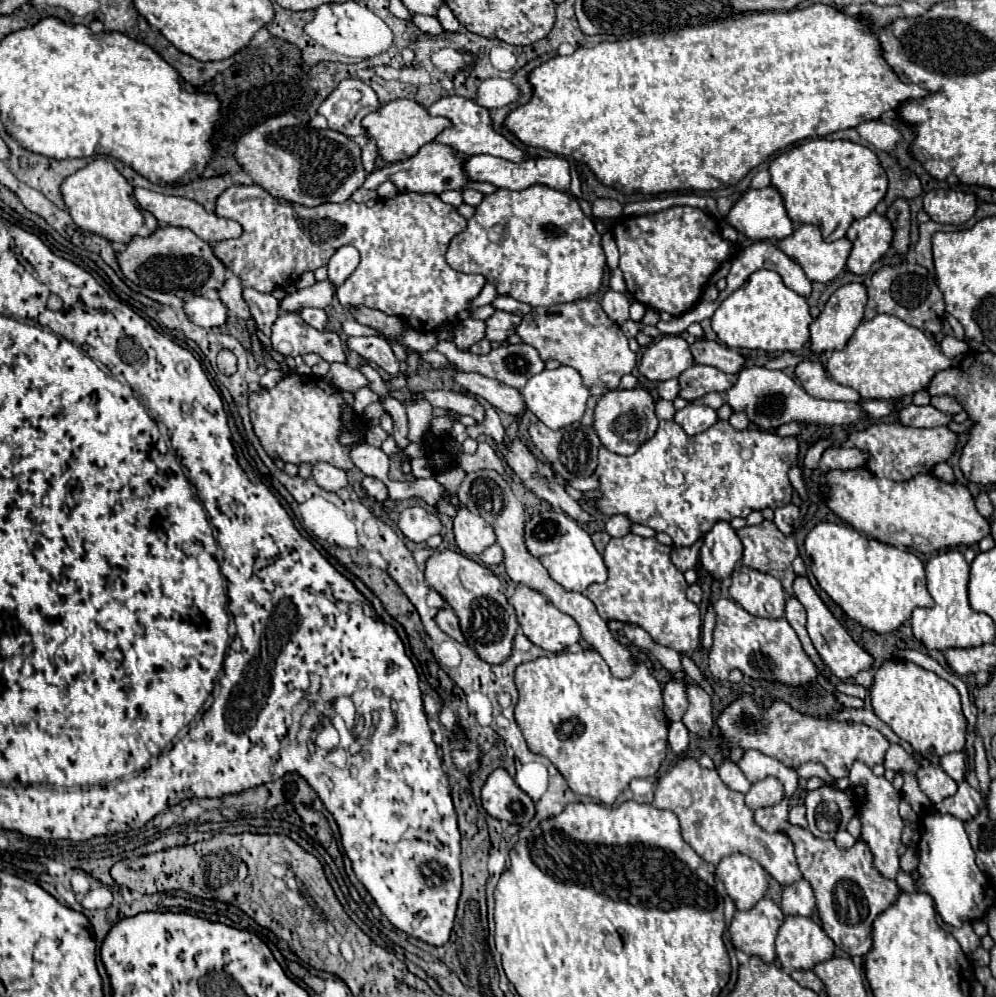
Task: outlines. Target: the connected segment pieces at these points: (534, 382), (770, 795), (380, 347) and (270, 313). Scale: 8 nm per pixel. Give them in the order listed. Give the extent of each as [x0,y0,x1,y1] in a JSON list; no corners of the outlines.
[[521,366,589,430],[745,777,783,811],[347,336,399,374],[243,288,279,336]]

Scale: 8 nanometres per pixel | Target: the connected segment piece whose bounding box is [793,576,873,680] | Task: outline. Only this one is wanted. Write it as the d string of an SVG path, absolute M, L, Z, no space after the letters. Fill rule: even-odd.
M797 576L793 588L795 588L797 600L801 600L801 604L807 610L807 632L809 632L809 638L811 638L813 646L817 648L817 652L821 654L825 666L831 670L831 674L837 676L839 680L849 680L849 678L855 678L857 672L869 670L871 664L873 664L873 658L859 644L855 644L855 640L847 634L847 630L835 620L835 616L829 612L829 608L817 596L817 592L809 584L809 580Z

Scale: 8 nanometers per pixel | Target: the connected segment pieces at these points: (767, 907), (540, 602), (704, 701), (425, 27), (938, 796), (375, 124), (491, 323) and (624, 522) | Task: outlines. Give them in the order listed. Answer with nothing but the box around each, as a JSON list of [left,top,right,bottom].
[[729,900,785,964],[511,586,581,652],[683,684,713,736],[411,16,445,36],[915,766,957,804],[363,100,451,164],[485,310,521,342],[605,516,631,538]]

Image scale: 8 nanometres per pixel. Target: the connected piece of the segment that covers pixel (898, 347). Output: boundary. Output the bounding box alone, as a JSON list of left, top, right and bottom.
[827,314,953,400]

